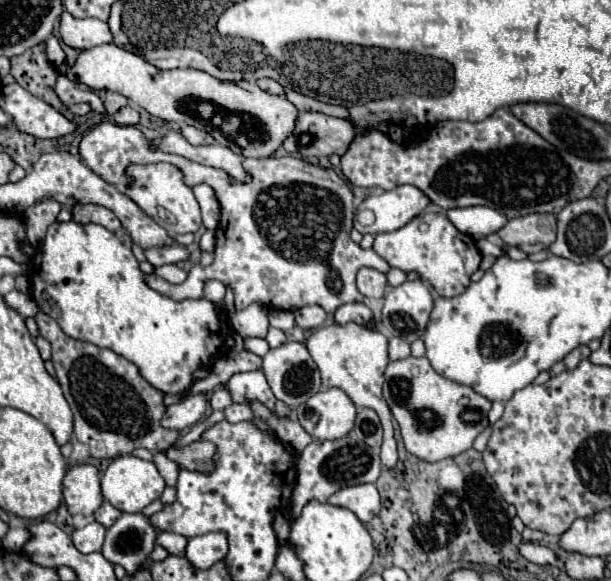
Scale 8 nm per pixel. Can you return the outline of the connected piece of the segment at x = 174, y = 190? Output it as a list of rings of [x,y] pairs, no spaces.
[[[152,164],[152,166],[130,166],[128,174],[136,178],[132,186],[126,188],[126,194],[162,228],[170,234],[186,234],[196,232],[202,226],[200,206],[192,194],[192,190],[182,182],[182,174],[178,168],[170,164]]]

